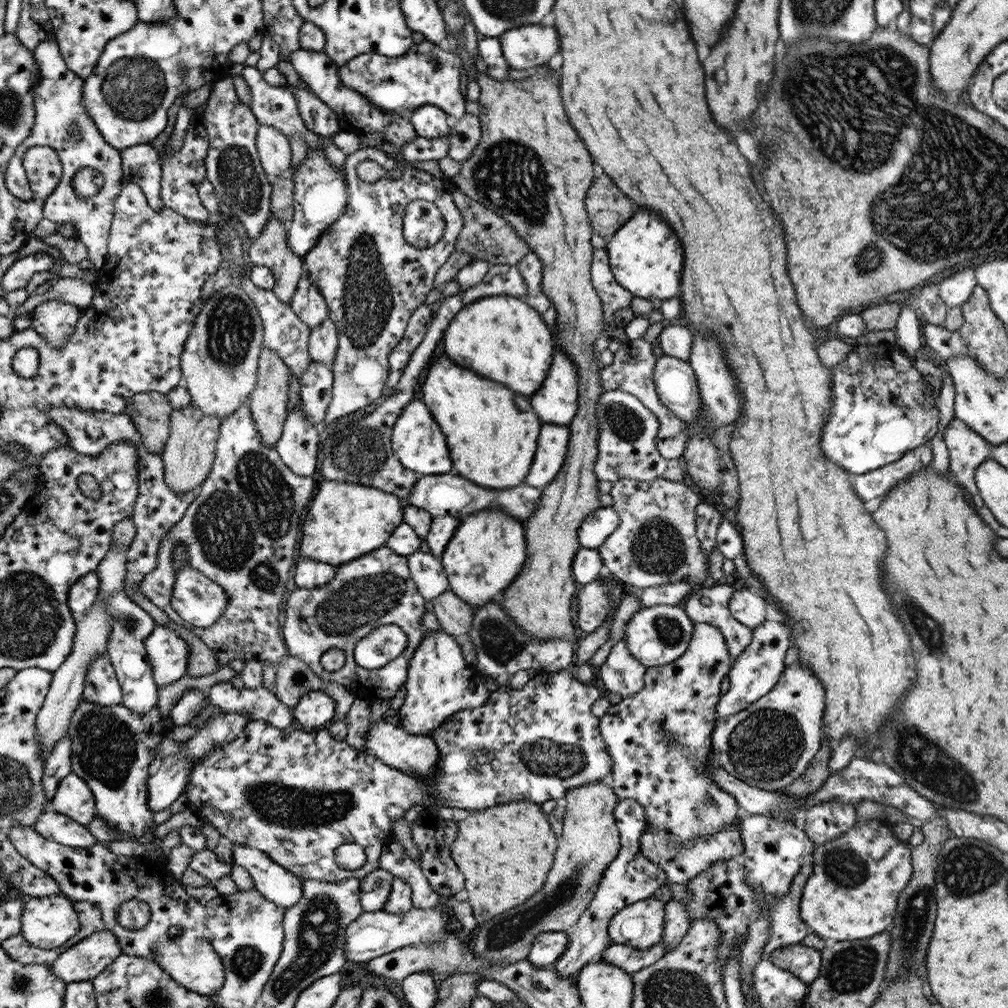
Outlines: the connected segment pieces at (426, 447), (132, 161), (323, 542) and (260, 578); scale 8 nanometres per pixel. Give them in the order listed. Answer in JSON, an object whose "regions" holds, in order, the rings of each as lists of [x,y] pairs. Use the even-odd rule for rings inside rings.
{"regions":[[[[420,398],[410,401],[396,419],[391,445],[397,459],[418,476],[443,475],[453,470],[453,462],[444,434],[440,432],[438,423],[434,422],[432,413]]],[[[140,144],[120,151],[123,171],[128,183],[140,186],[146,200],[153,209],[162,211],[163,203],[159,196],[161,188],[161,161],[158,152],[151,144]]],[[[338,480],[320,483],[303,524],[301,549],[304,557],[342,566],[387,544],[394,529],[403,521],[404,503],[391,492],[371,485]]],[[[249,402],[243,404],[234,414],[222,419],[222,429],[218,438],[218,449],[207,480],[198,488],[196,498],[187,506],[184,516],[176,523],[160,541],[157,552],[158,562],[152,572],[142,576],[140,591],[152,604],[160,608],[172,622],[190,630],[198,636],[206,646],[216,653],[220,667],[225,667],[233,660],[270,660],[279,664],[280,658],[286,654],[286,646],[280,634],[280,604],[284,600],[286,580],[290,578],[290,568],[294,566],[294,554],[298,544],[300,522],[304,518],[304,508],[314,494],[312,477],[302,477],[292,472],[284,464],[275,448],[263,443],[259,436],[259,427],[252,416]],[[180,545],[187,548],[184,562],[203,572],[210,580],[224,588],[230,597],[224,614],[210,627],[199,628],[183,623],[181,616],[171,606],[171,597],[178,578],[178,563],[174,555]]]]}

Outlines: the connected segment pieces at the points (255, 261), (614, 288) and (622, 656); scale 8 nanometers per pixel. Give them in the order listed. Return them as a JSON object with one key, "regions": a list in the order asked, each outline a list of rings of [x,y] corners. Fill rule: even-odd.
{"regions":[[[[272,214],[264,232],[252,241],[248,254],[253,265],[270,268],[275,278],[273,291],[288,305],[304,277],[304,263],[288,244],[287,227]]],[[[604,247],[604,249],[593,249],[591,283],[594,285],[597,295],[601,298],[604,320],[607,324],[607,328],[601,332],[598,340],[595,340],[593,351],[598,359],[600,352],[609,348],[609,342],[618,333],[613,323],[614,312],[629,306],[635,295],[620,286],[614,278],[609,265],[607,247]]],[[[624,639],[618,640],[598,670],[607,692],[620,694],[623,699],[634,696],[645,685],[647,668],[630,653]]]]}

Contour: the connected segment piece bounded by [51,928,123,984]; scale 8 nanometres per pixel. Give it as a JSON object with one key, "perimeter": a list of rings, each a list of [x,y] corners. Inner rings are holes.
{"perimeter":[[[106,928],[68,947],[51,964],[51,971],[66,984],[91,981],[122,954],[118,937]]]}

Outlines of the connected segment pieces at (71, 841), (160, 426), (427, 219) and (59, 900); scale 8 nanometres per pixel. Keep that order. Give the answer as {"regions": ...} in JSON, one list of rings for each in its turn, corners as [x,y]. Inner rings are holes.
{"regions":[[[[51,809],[46,810],[33,826],[43,837],[69,847],[88,848],[97,842],[95,835],[86,826]]],[[[156,391],[132,396],[124,414],[135,423],[151,453],[160,453],[170,434],[172,408],[168,398]]],[[[413,200],[407,204],[403,216],[403,238],[412,248],[434,247],[444,231],[444,217],[433,202]]],[[[63,894],[24,899],[26,908],[22,918],[22,931],[20,932],[32,946],[44,950],[62,947],[79,934],[82,921],[75,911],[74,901]]]]}

